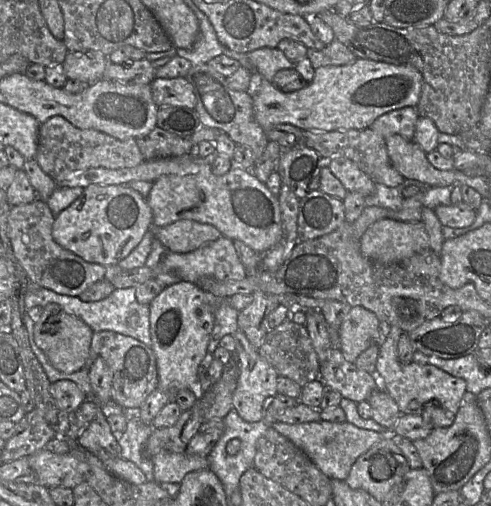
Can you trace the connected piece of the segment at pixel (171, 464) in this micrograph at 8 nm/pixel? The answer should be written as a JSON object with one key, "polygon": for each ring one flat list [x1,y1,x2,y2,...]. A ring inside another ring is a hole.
{"polygon":[[162,450,153,457,154,481,180,484,186,474,209,469,207,457]]}

